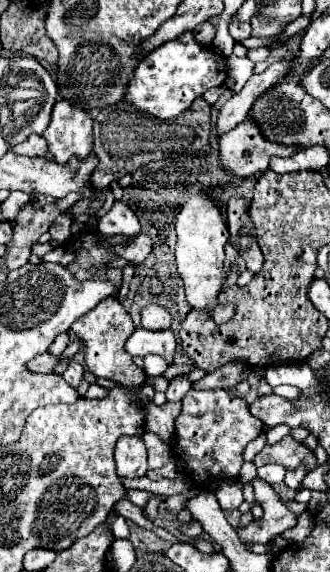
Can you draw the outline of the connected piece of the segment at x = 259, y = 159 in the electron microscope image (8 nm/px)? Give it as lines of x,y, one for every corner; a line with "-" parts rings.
244,120
232,132
220,136
218,160
224,172
232,176
250,176
258,170
268,170
268,162
274,156
292,156
298,148
268,142
254,120

